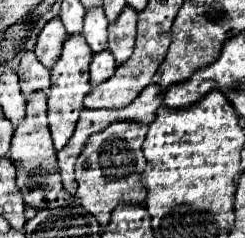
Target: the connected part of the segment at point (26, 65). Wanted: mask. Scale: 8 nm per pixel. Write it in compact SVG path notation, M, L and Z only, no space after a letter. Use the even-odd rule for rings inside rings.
M31 51L23 53L17 77L21 81L21 91L25 95L31 95L35 91L47 91L51 87L49 71L35 59L35 55Z

